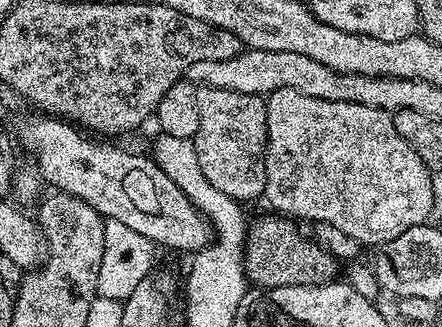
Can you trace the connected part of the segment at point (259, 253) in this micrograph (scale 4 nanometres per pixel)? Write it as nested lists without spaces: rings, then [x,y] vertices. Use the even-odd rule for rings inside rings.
[[[282,214],[270,215],[250,221],[247,242],[243,246],[243,269],[256,289],[290,284],[325,284],[334,281],[338,272],[340,275],[340,261],[315,243],[306,231],[303,233],[294,219]]]

